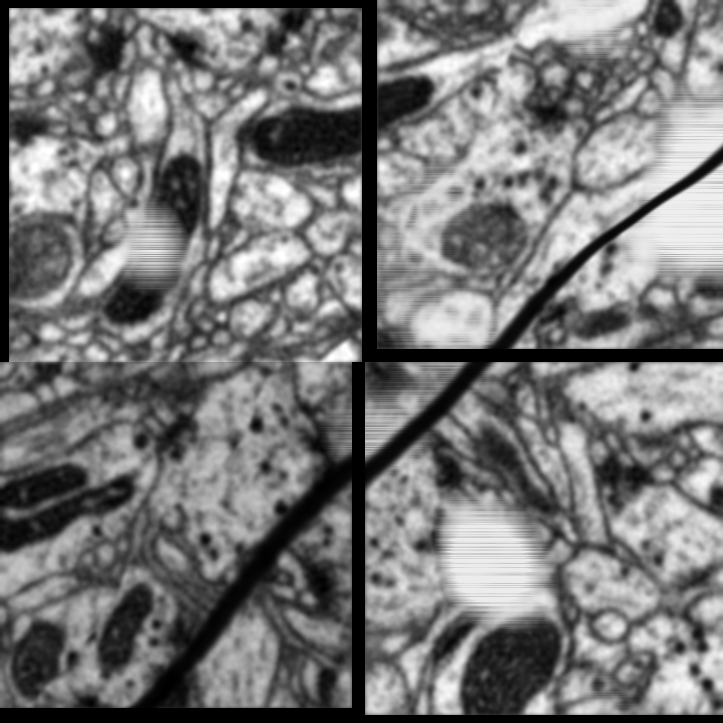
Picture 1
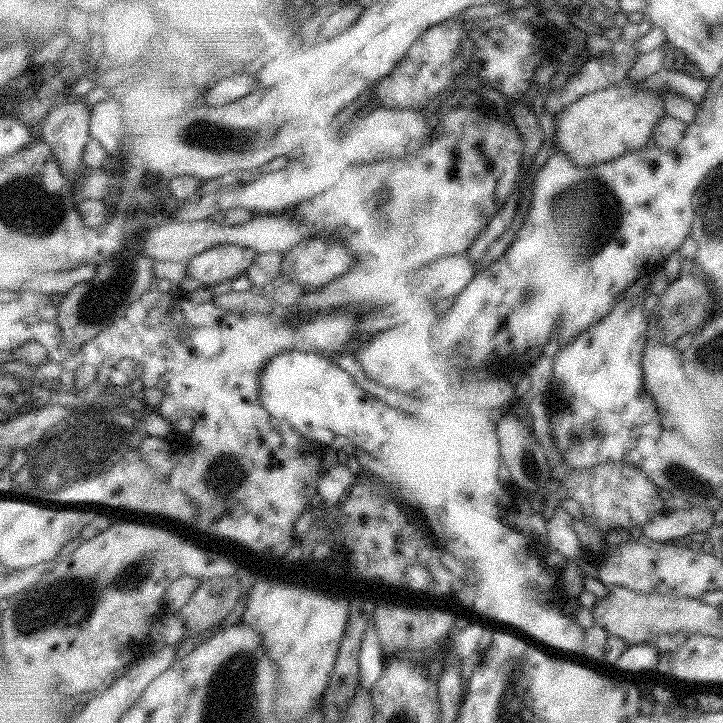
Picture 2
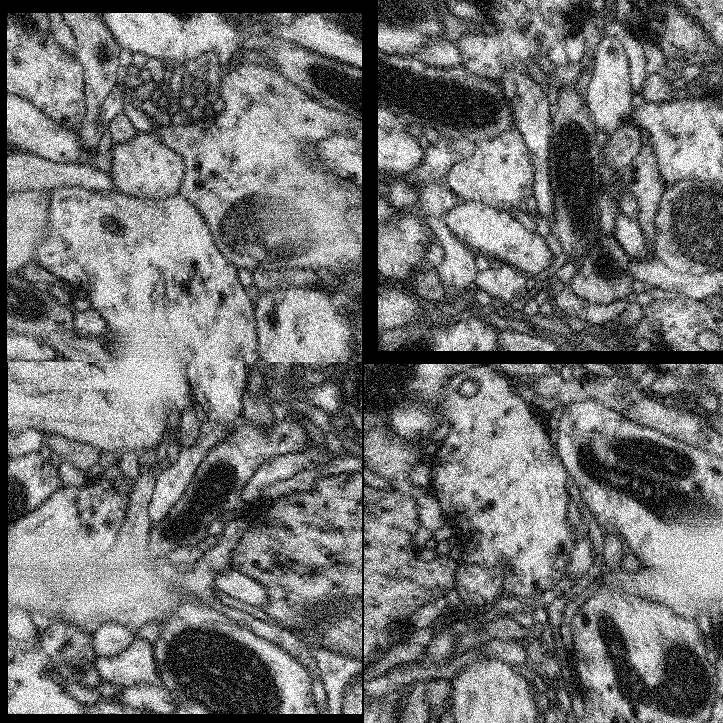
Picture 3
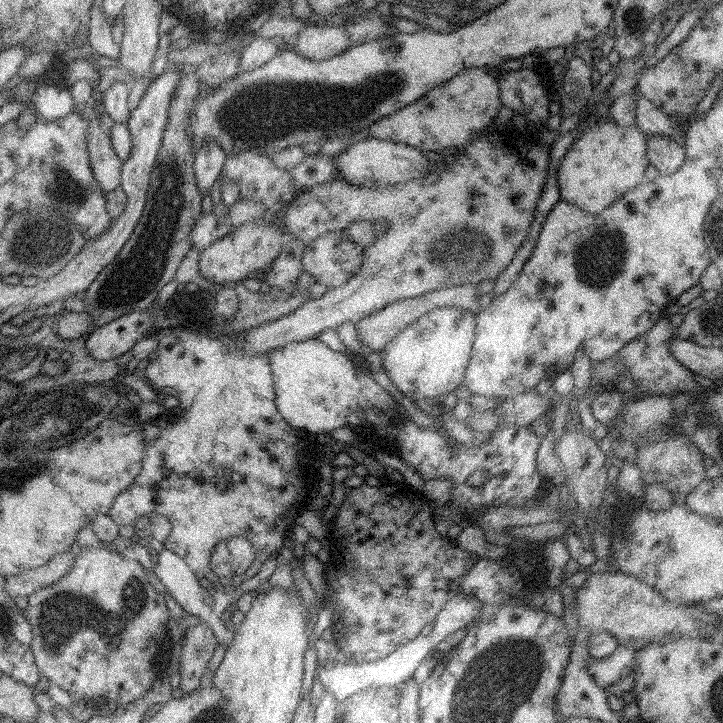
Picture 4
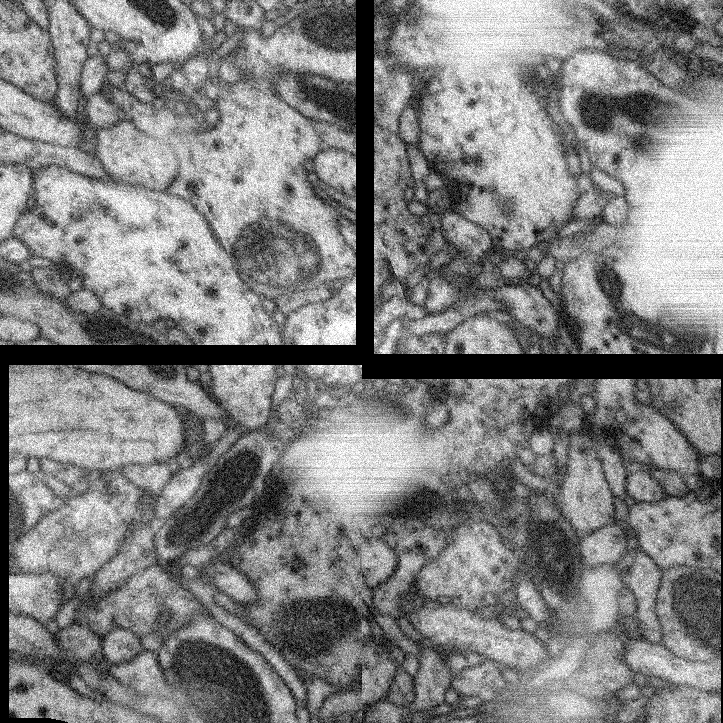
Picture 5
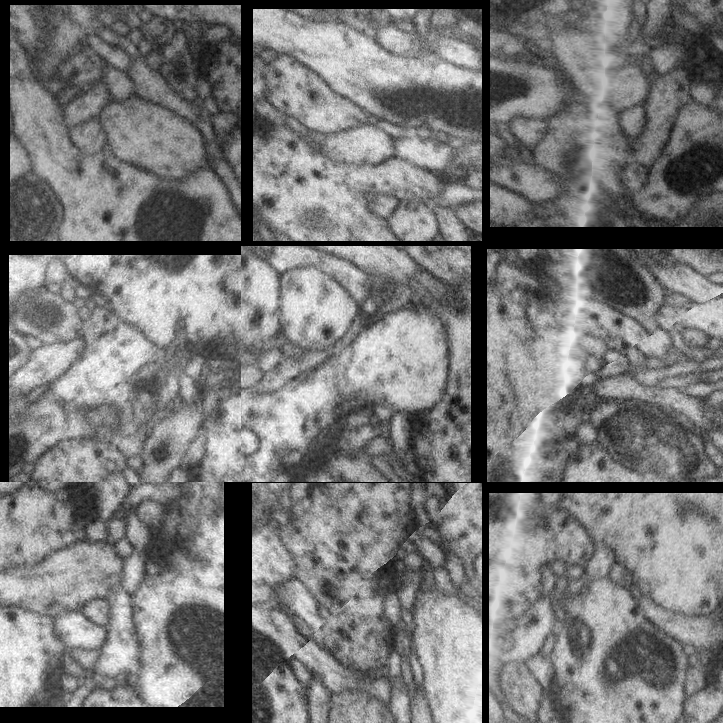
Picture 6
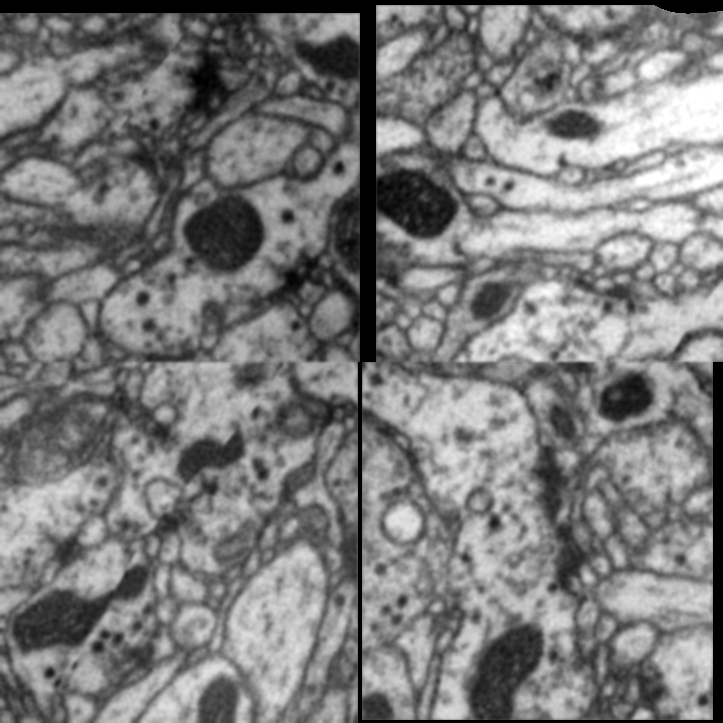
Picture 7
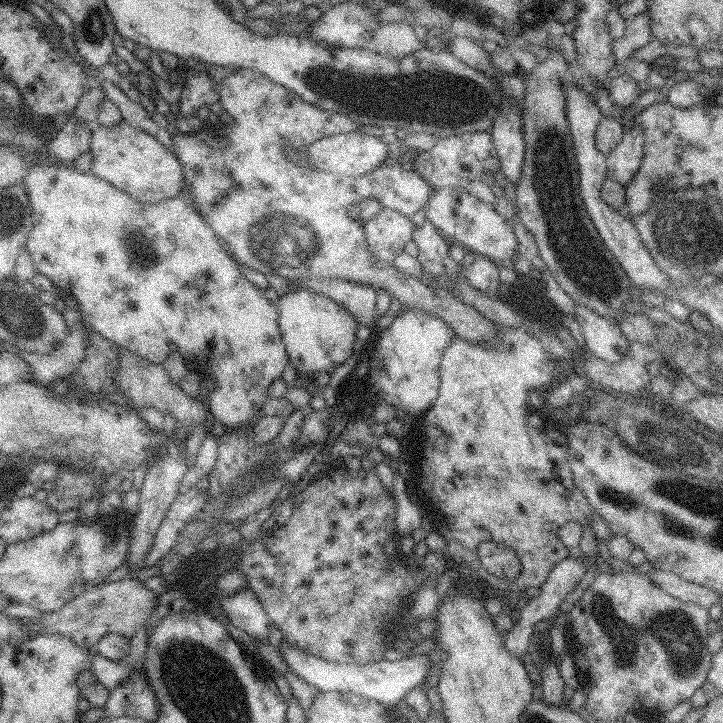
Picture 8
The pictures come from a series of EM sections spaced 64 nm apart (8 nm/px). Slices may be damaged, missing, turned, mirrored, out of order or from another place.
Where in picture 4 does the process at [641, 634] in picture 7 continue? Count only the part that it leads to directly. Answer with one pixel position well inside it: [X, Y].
[623, 661]

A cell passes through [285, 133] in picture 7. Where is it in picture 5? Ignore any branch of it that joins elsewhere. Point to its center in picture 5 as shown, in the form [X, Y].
[130, 157]

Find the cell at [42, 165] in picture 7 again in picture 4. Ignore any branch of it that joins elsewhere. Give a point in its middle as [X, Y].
[373, 164]

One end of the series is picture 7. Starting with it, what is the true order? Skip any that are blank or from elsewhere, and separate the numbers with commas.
7, 2, 6, 4, 8, 1, 3, 5

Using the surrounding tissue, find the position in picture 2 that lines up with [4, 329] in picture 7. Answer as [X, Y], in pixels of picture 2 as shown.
[341, 347]

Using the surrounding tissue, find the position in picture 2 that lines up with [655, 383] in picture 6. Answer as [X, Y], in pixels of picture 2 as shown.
[75, 397]

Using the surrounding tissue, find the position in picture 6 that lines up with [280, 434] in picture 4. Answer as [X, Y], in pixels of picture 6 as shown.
[444, 424]

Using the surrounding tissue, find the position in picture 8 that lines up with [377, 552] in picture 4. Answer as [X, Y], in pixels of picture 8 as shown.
[346, 544]

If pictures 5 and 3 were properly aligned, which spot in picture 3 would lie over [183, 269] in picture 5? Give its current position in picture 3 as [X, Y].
[179, 277]

